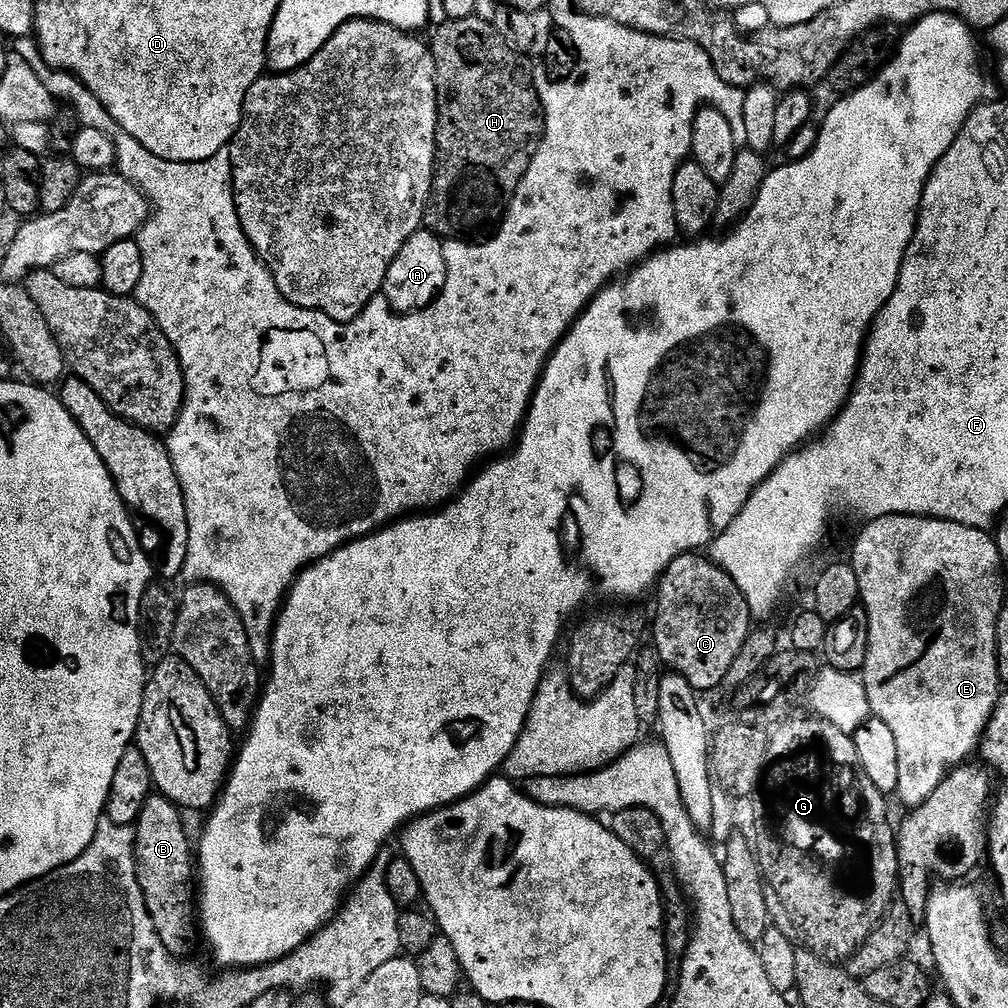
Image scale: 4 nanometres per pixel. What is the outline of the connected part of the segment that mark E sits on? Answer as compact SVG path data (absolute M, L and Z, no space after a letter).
M883 516L877 520L867 521L865 528L856 536L852 544L852 557L850 563L854 574L858 576L858 590L860 591L860 604L868 619L868 649L866 662L862 669L862 679L866 698L871 715L875 719L886 722L894 733L894 742L898 745L898 786L895 795L905 804L905 809L917 808L948 776L953 768L965 763L968 756L980 747L980 739L992 714L994 706L1000 701L1002 695L1002 681L1000 667L996 657L996 627L998 614L1006 603L1004 596L1004 572L1000 559L1000 547L995 539L983 528L962 526L958 522L949 520L936 520L933 516Z

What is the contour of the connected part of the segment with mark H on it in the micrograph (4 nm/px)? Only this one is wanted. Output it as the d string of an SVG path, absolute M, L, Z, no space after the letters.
M479 15L461 20L444 20L436 28L436 33L430 39L432 57L436 67L436 109L438 110L438 122L436 123L436 173L432 176L432 195L428 197L428 206L424 210L423 227L441 238L468 238L471 232L484 228L487 224L495 225L503 221L508 215L508 207L516 196L518 186L530 170L530 162L534 162L534 154L538 154L538 146L544 137L544 106L540 103L538 84L532 81L530 73L524 69L521 53L515 52L494 30L494 26Z

